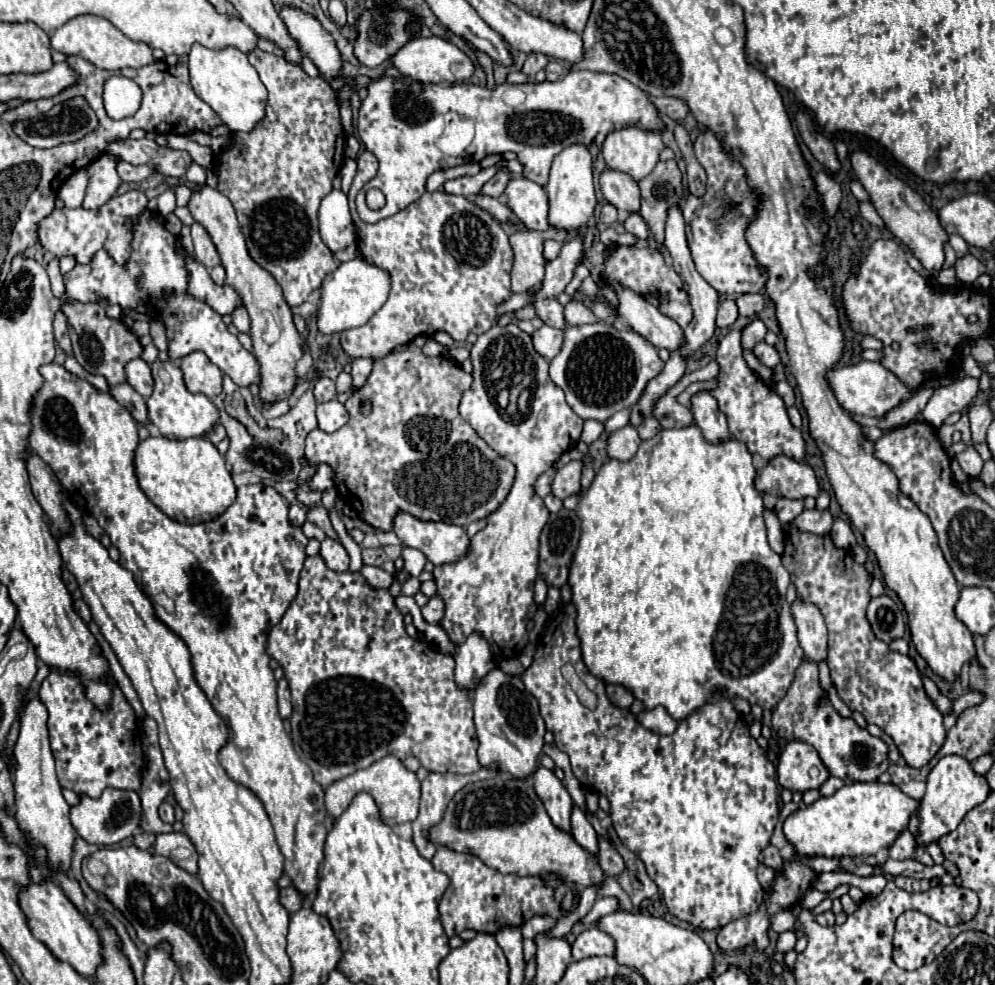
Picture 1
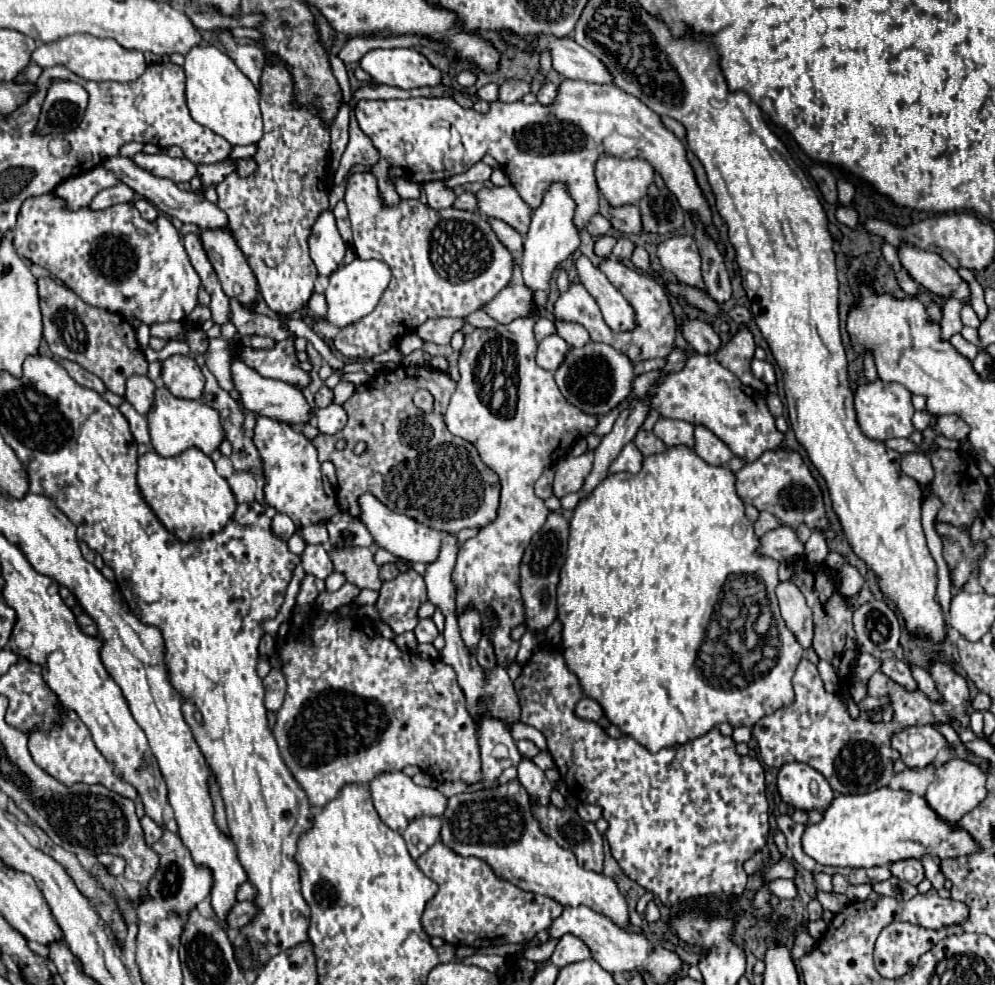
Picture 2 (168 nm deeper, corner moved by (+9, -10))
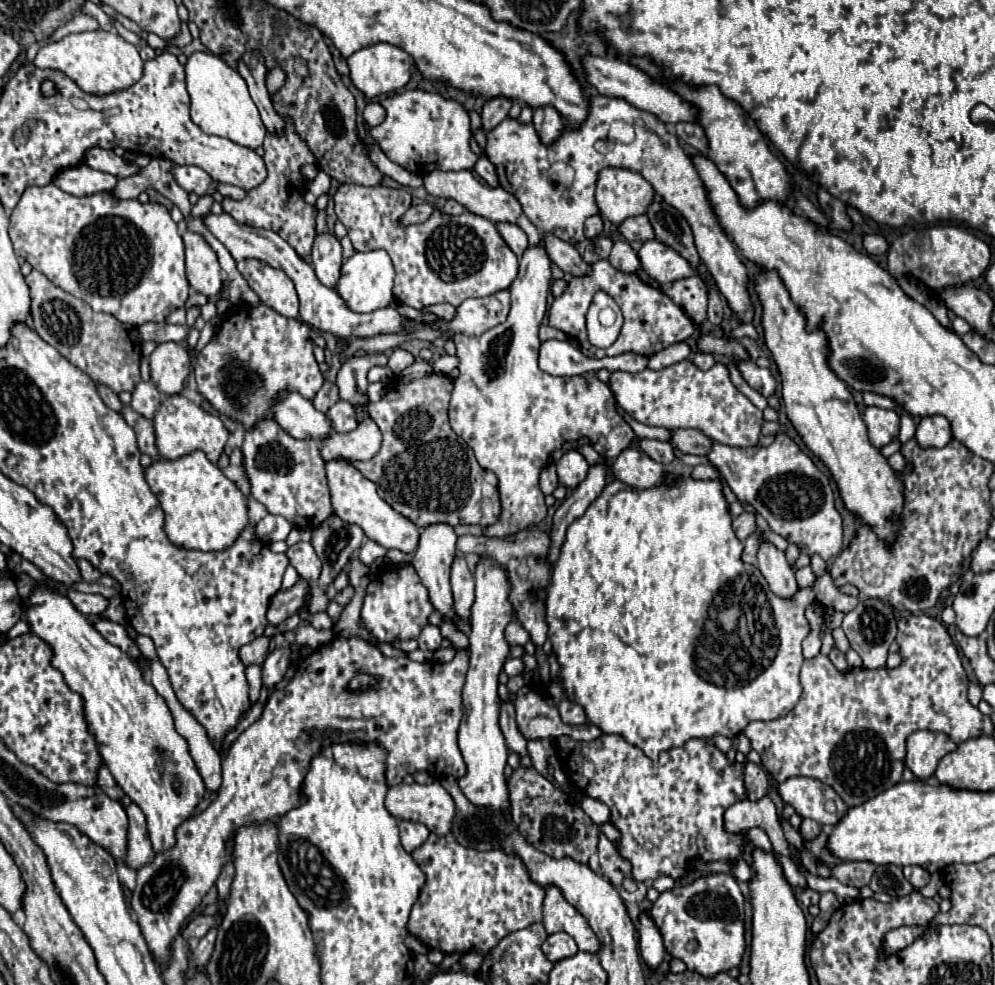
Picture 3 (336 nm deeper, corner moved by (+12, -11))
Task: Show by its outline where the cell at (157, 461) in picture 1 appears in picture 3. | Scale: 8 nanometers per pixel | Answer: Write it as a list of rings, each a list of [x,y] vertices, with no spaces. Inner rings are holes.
[[[194,451],[176,461],[154,461],[146,469],[146,481],[166,513],[164,531],[178,547],[200,551],[228,549],[250,523],[246,495],[202,451]]]

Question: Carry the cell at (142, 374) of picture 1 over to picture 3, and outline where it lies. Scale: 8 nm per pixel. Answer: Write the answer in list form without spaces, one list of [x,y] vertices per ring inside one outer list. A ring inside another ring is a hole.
[[[140,381],[136,385],[136,389],[132,391],[132,403],[130,403],[130,407],[136,413],[140,413],[142,417],[152,419],[154,413],[156,413],[156,409],[160,407],[160,401],[162,399],[160,399],[160,391],[156,389],[156,385],[152,385],[152,381],[148,381],[148,383]]]

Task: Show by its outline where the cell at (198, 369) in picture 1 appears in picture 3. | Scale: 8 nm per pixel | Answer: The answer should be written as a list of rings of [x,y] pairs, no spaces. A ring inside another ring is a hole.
[[[174,341],[158,343],[148,363],[150,363],[152,383],[162,393],[176,395],[182,391],[184,379],[190,371],[190,355],[180,343]]]

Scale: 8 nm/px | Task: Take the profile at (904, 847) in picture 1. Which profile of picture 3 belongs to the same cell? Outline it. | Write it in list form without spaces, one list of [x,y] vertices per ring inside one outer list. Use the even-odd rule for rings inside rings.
[[[904,867],[904,875],[916,891],[922,889],[924,885],[928,885],[928,881],[930,881],[930,873],[928,871],[924,873],[924,869],[920,869],[920,867]]]

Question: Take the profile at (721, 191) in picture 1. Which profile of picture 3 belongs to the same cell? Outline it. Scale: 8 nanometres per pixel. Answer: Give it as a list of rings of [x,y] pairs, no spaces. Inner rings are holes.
[[[652,239],[646,241],[640,251],[638,259],[642,263],[642,269],[648,273],[648,277],[656,279],[662,285],[670,285],[672,281],[686,279],[694,275],[692,265],[674,249],[668,249],[664,243]]]

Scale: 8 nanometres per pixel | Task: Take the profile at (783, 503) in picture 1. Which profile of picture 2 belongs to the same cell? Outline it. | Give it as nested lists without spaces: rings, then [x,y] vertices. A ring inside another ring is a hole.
[[[761,512],[759,520],[755,522],[755,534],[757,534],[757,536],[763,536],[763,534],[767,534],[767,532],[779,528],[779,526],[781,526],[781,522],[779,522],[773,514],[769,514],[769,512]]]

